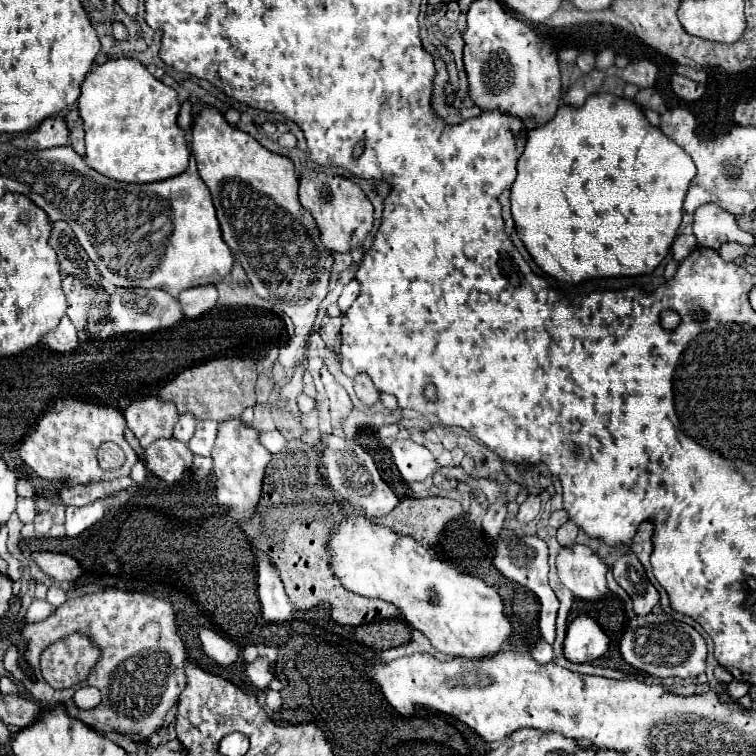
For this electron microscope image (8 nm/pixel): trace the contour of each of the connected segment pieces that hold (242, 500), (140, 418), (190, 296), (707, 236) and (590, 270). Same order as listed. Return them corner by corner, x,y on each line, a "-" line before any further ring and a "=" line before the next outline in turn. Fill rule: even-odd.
230,419
230,421
220,423
216,445
212,449
212,461
214,461
212,471
216,475
218,503
234,509
244,519
250,519
252,511
260,499
262,477
264,477
264,469
266,469
270,457
272,455
260,445
256,429
246,427
240,419
=
146,397
134,401
124,411
124,417
140,445
148,447
156,439
172,437
172,429
178,421
178,411
172,407
172,403
160,401
156,397
=
202,285
202,287
192,287
192,289
184,291
178,299
182,303
186,317
194,319
194,317
202,315
204,311
208,311
216,305
218,291
216,291
214,285
=
706,203
694,213
694,237
698,247
708,247
714,251
718,251
728,241
754,245
754,237
738,227
736,217
728,215
728,211
722,211
714,203
=
612,93
590,95
586,99
586,103
578,109
562,105
550,123
528,133
526,149
518,159
518,177
510,189
512,191
510,201
512,201
512,215
514,215
514,223
516,223
516,233
522,239
528,253
532,255
532,259
536,261
536,265
546,275
554,277
556,281
582,283
586,279
646,275
646,273
652,273
664,261
664,257
670,253
670,247
672,247
676,233
678,233
678,227
682,223
682,201
686,197
686,191
688,191
694,175
696,175
696,165
692,163
692,159
682,151
682,147
678,147
676,143
666,139
666,135
662,135
662,131
658,127
652,127
648,123
648,119
644,117
642,109
634,101
628,101
624,97
616,97

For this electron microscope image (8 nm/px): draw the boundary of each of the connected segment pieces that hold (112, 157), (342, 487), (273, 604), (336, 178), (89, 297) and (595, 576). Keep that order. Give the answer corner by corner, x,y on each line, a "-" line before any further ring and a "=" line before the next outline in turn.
122,57
98,65
82,83
78,109
86,125
86,163
98,173
124,183
154,183
176,177
188,169
190,149
184,131
176,123
180,111
176,91
152,77
140,61
=
322,435
320,441
326,445
326,449
322,453
322,463
328,469
330,487
342,499
348,499
348,503
356,503
372,519
374,517
384,517
384,515
388,515
396,507
398,497
382,481
382,477
378,473
374,461
372,461
372,457
358,443
348,443
344,437
336,437
336,435
=
258,557
258,598
262,616
266,621
286,621
292,615
292,605
284,593
282,579
274,563
266,557
=
304,171
300,177
300,203
312,213
322,233
322,239
330,251
346,253
352,247
362,245
372,229
372,203
364,191
350,179
324,171
=
72,277
62,279
62,289
64,289
66,301
68,301
66,315
70,317
70,321
74,323
76,329
84,329
86,313
92,307
90,303
94,301
94,297
98,297
98,293
94,293
94,289
80,287
80,283
76,283
76,279
72,279
=
588,545
562,547
556,557
556,569
560,581
580,599
596,601
608,591
608,567

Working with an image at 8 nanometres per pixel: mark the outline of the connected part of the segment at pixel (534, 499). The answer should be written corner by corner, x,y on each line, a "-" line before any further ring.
530,493
528,499
520,505
520,511
518,511
516,519
518,519
520,523
530,523
532,519
538,517
538,513
540,513
540,497

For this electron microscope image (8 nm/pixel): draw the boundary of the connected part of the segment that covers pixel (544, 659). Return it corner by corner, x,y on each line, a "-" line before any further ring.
540,641
540,643
530,651
530,655
532,655
532,659
536,659
538,663
548,663
548,661
552,661
552,645

